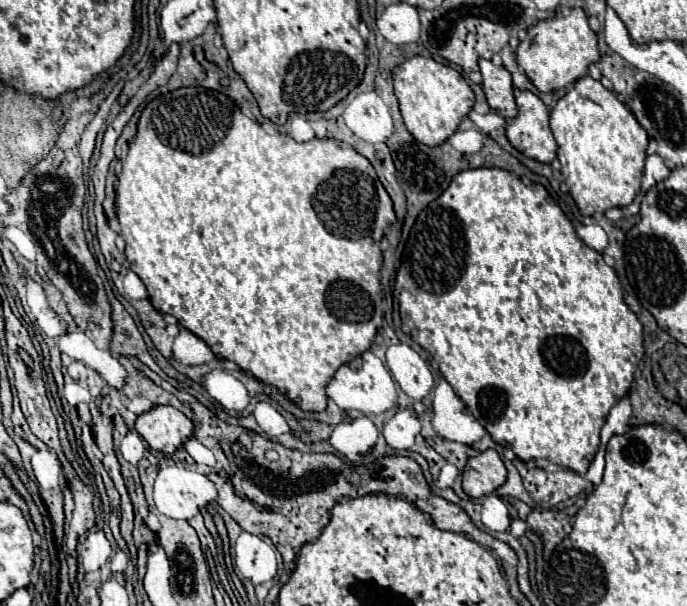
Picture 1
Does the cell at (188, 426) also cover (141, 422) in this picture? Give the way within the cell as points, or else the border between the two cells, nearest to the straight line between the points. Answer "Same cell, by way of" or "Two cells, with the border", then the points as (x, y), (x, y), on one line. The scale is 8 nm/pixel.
Same cell, by way of (174, 425), (163, 419)

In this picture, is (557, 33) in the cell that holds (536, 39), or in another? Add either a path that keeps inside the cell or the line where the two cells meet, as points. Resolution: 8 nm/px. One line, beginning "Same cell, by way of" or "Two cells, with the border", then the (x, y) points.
Same cell, by way of (547, 33)

